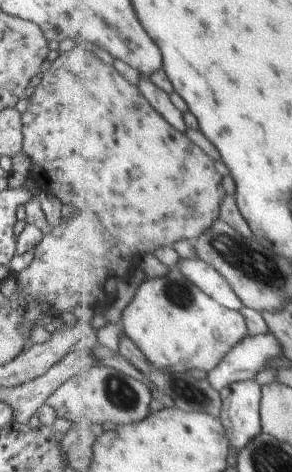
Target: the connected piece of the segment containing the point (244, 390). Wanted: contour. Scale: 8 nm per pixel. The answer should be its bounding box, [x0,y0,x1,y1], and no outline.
[223,380,264,450]

